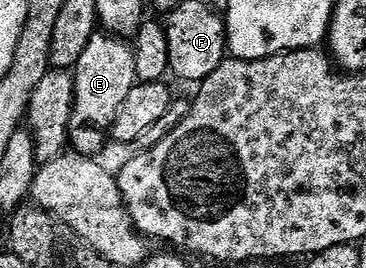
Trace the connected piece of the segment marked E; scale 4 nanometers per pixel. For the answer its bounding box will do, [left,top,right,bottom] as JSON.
[67,31,137,158]

